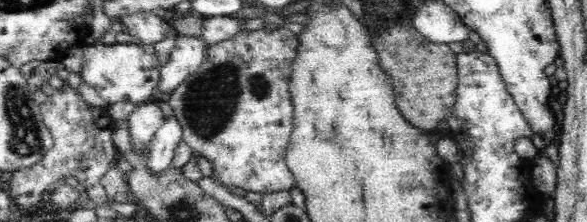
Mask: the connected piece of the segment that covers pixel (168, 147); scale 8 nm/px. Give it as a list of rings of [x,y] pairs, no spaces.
[[[174,116],[164,119],[149,145],[147,169],[162,174],[173,166],[174,151],[182,137],[182,126]]]

